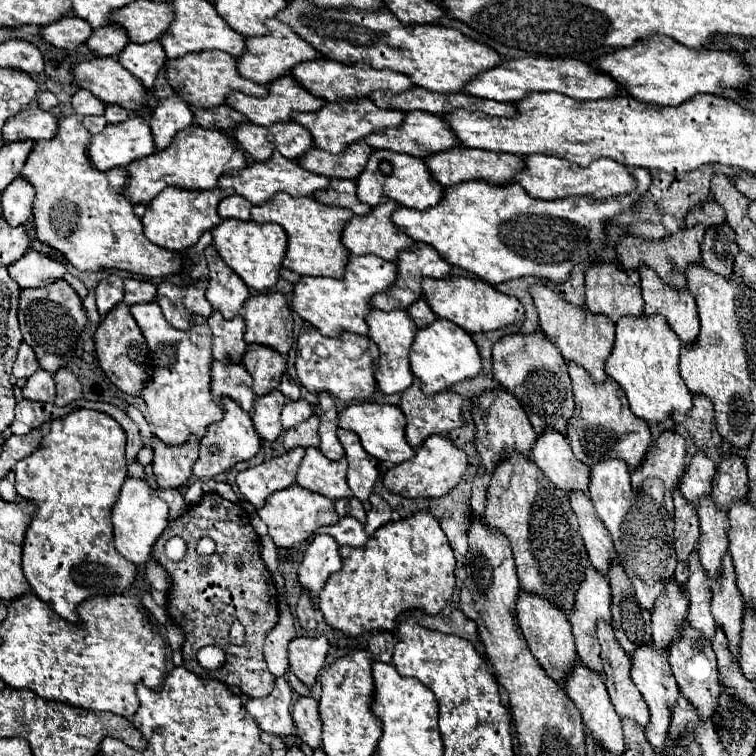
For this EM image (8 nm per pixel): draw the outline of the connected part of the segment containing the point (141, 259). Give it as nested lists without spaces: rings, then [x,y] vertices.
[[[61,116],[59,118],[59,132],[51,140],[41,140],[31,150],[21,176],[29,178],[29,182],[35,186],[37,194],[33,200],[33,220],[37,238],[51,248],[59,250],[77,270],[97,272],[103,268],[115,268],[115,270],[127,270],[141,276],[169,276],[179,274],[183,268],[189,268],[191,262],[185,254],[161,248],[153,242],[149,242],[143,234],[141,218],[135,216],[133,208],[135,204],[125,196],[125,186],[129,182],[129,172],[125,168],[113,168],[109,172],[97,170],[87,154],[91,142],[91,134],[83,128],[79,116]]]

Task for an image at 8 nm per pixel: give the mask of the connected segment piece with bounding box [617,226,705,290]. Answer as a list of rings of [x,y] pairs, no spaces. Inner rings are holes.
[[[703,226],[681,230],[677,232],[677,236],[671,236],[669,240],[633,240],[625,236],[617,244],[617,258],[625,270],[639,270],[639,266],[649,266],[651,270],[657,272],[657,276],[661,276],[661,280],[665,280],[665,284],[669,284],[675,290],[681,290],[681,288],[685,290],[687,288],[687,276],[685,276],[687,268],[691,264],[701,262],[703,236],[705,236]]]

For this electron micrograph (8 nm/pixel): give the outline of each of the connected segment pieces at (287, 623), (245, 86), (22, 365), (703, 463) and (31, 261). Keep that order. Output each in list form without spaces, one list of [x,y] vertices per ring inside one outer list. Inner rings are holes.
[[[287,592],[279,596],[279,622],[277,626],[267,634],[265,646],[263,646],[263,656],[269,666],[269,672],[273,676],[285,676],[289,670],[287,662],[287,644],[297,636],[295,632],[295,618],[287,602]]]
[[[195,52],[183,56],[181,60],[167,60],[167,80],[173,90],[191,106],[195,108],[215,108],[227,104],[227,96],[231,92],[243,92],[249,96],[267,96],[269,90],[261,84],[249,82],[237,70],[237,58],[229,56],[227,52]]]
[[[21,342],[17,360],[15,360],[15,364],[13,364],[13,376],[15,376],[15,378],[29,378],[37,368],[39,368],[39,362],[37,362],[37,358],[35,358],[33,348],[29,348],[29,344]]]
[[[697,452],[687,466],[687,472],[681,480],[681,494],[691,502],[697,504],[703,496],[711,496],[713,492],[713,476],[715,464],[711,458]]]
[[[29,250],[21,260],[9,266],[13,280],[21,288],[41,288],[57,278],[63,278],[67,272],[65,262],[55,260],[39,250]]]

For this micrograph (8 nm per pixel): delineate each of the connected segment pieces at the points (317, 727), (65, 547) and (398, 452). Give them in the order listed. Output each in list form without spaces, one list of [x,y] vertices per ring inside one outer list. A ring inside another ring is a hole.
[[[299,696],[293,704],[295,734],[301,736],[305,744],[313,750],[321,746],[321,718],[317,712],[317,702],[311,696]]]
[[[75,408],[67,416],[53,420],[51,432],[41,438],[37,450],[15,464],[15,488],[21,498],[37,502],[35,516],[23,542],[23,572],[31,589],[61,618],[77,622],[77,606],[93,596],[123,594],[135,578],[135,564],[129,564],[113,546],[111,508],[127,478],[125,432],[105,412]]]
[[[371,402],[349,404],[339,414],[339,426],[345,430],[353,430],[361,438],[363,448],[381,462],[395,466],[413,458],[415,454],[415,450],[405,440],[405,416],[399,406],[389,406],[389,404],[381,406],[381,404],[371,404]]]

